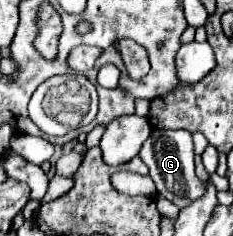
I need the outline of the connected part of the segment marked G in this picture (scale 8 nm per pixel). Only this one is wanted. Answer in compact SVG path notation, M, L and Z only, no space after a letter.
M152 129L150 137L142 145L140 159L148 165L150 177L156 183L160 195L176 203L182 209L182 199L198 199L204 193L204 181L194 173L194 143L192 135L182 129Z

